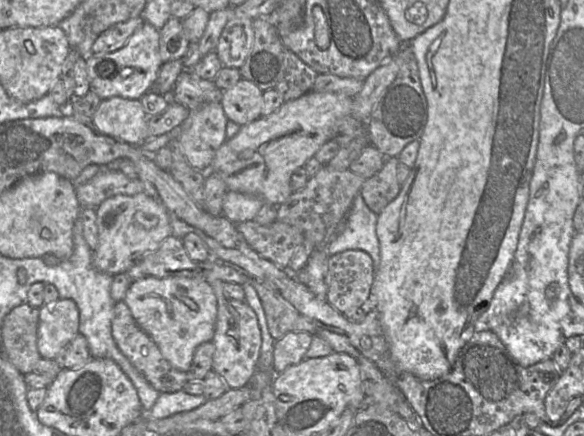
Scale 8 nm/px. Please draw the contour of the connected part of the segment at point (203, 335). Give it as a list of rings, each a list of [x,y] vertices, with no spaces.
[[[145,276],[130,285],[123,302],[129,307],[139,327],[157,344],[162,355],[180,371],[187,372],[196,348],[213,339],[217,320],[217,298],[212,286],[204,279],[185,276]]]

